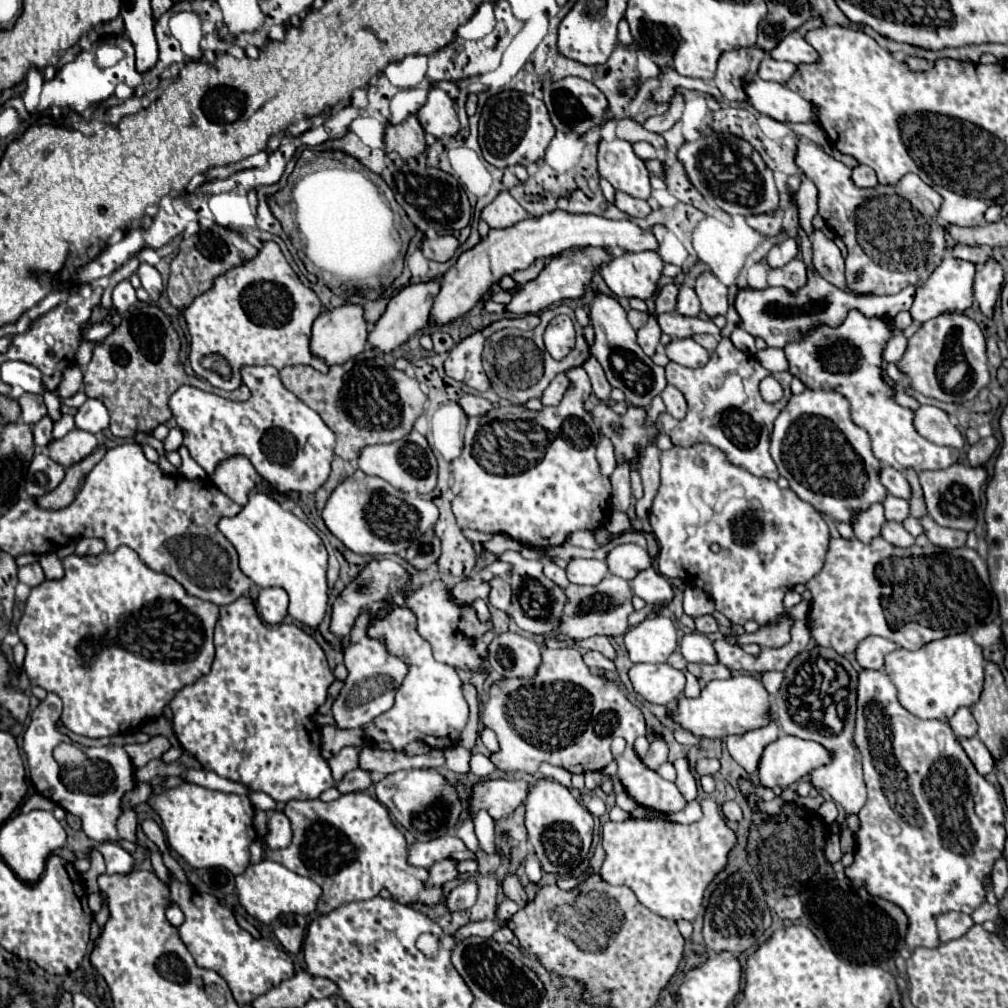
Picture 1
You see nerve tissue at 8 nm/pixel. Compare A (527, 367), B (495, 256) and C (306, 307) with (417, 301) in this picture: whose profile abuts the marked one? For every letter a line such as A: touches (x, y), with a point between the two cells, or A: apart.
A: apart
B: touches (432, 302)
C: apart

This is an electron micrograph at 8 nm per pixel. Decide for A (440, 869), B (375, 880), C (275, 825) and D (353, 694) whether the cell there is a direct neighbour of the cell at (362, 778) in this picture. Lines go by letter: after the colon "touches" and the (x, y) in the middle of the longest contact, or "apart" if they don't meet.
A: apart
B: touches (354, 791)
C: apart
D: apart

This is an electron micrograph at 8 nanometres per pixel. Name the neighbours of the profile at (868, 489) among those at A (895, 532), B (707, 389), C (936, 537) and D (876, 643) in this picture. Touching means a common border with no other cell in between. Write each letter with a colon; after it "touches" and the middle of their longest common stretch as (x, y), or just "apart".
A: apart
B: touches (770, 437)
C: apart
D: apart

